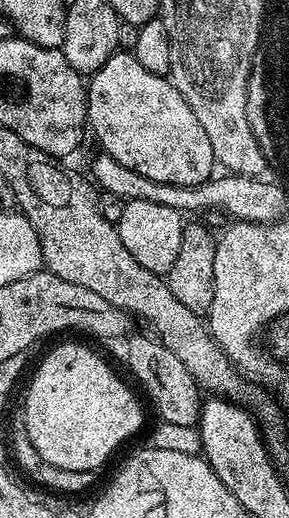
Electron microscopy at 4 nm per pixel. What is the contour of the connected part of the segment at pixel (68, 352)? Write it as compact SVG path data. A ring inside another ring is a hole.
M84 345L54 346L37 367L24 397L22 416L34 451L38 451L46 463L66 471L100 471L111 459L112 452L123 441L130 440L144 421L144 413L140 410L141 398L132 394L133 386L129 385L94 350Z

